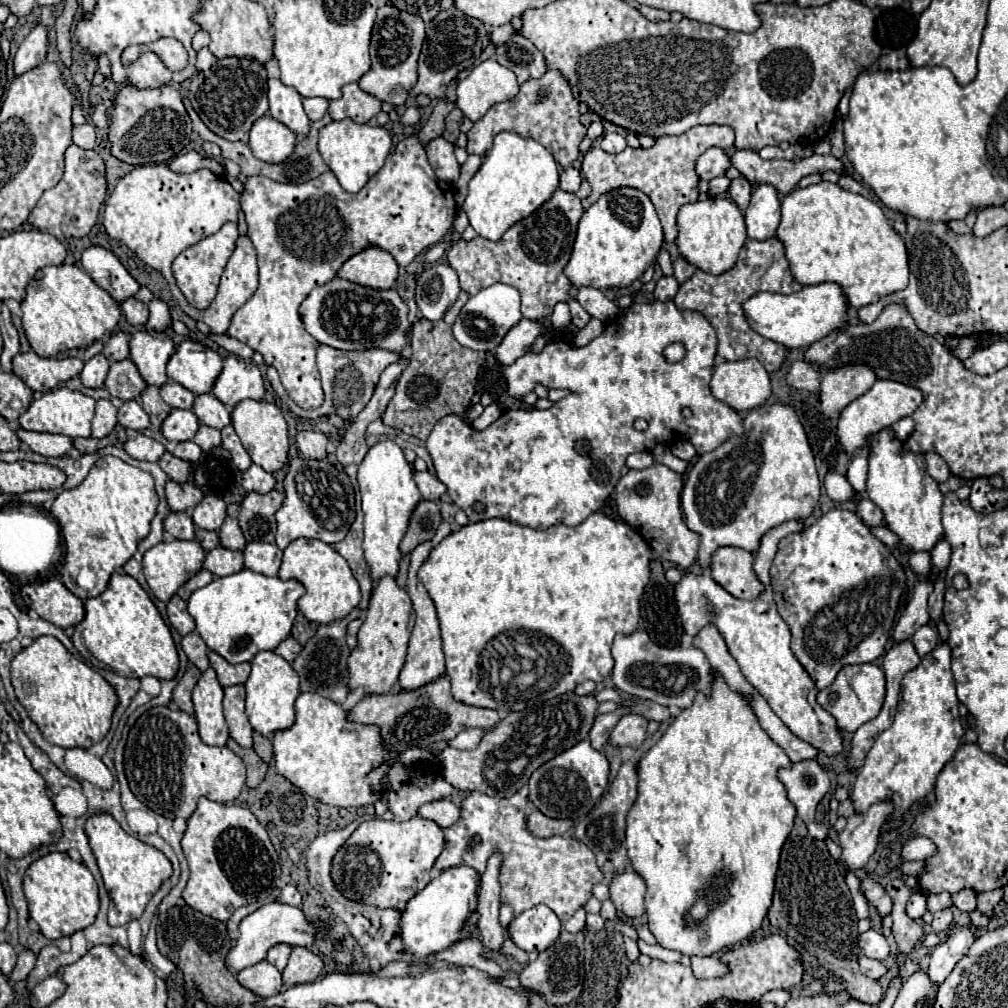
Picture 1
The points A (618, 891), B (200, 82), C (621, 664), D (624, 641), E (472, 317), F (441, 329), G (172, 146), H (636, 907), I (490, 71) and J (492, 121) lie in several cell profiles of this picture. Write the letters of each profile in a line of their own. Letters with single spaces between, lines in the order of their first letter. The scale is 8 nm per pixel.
A H
B
C D
E
F
G
I
J

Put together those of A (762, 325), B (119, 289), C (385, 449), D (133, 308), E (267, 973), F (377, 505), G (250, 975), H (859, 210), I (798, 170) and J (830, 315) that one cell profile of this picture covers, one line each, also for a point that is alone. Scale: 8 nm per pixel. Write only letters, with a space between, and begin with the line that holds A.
A J
B
C F
D
E G
H
I

